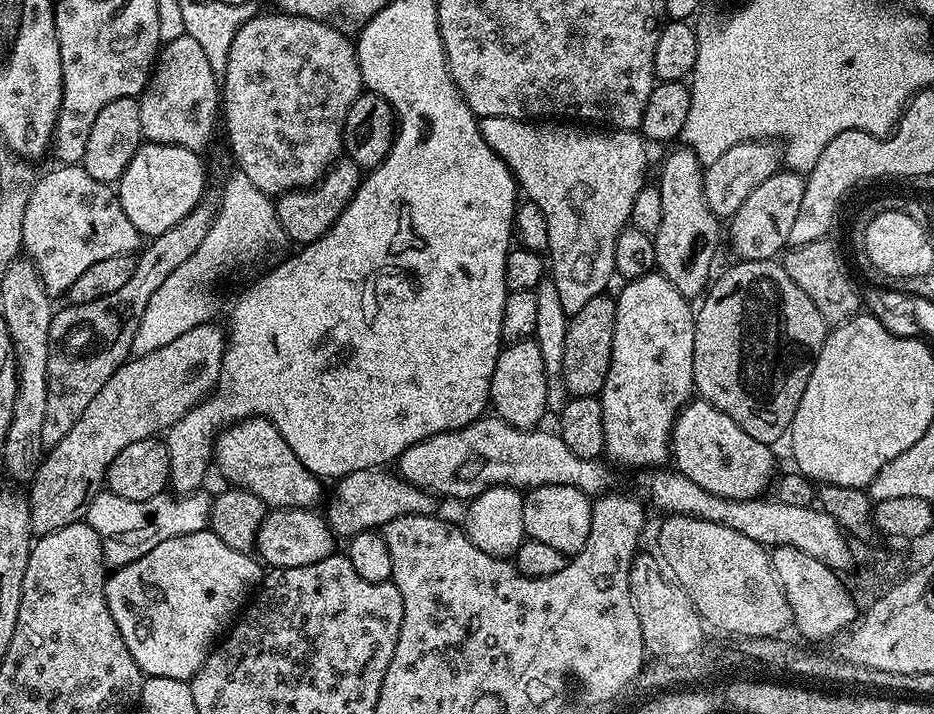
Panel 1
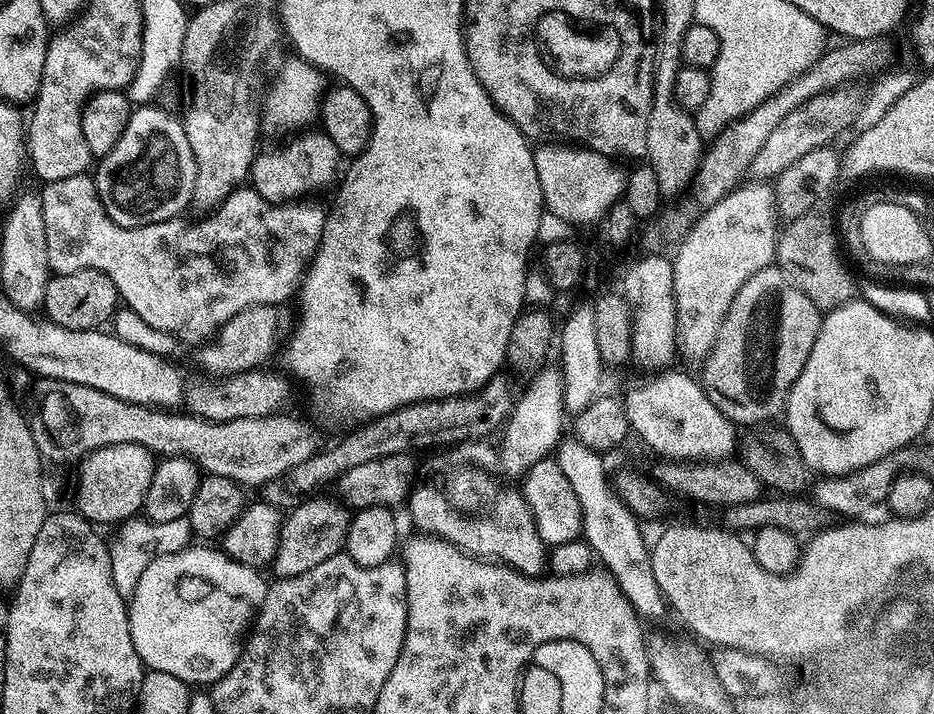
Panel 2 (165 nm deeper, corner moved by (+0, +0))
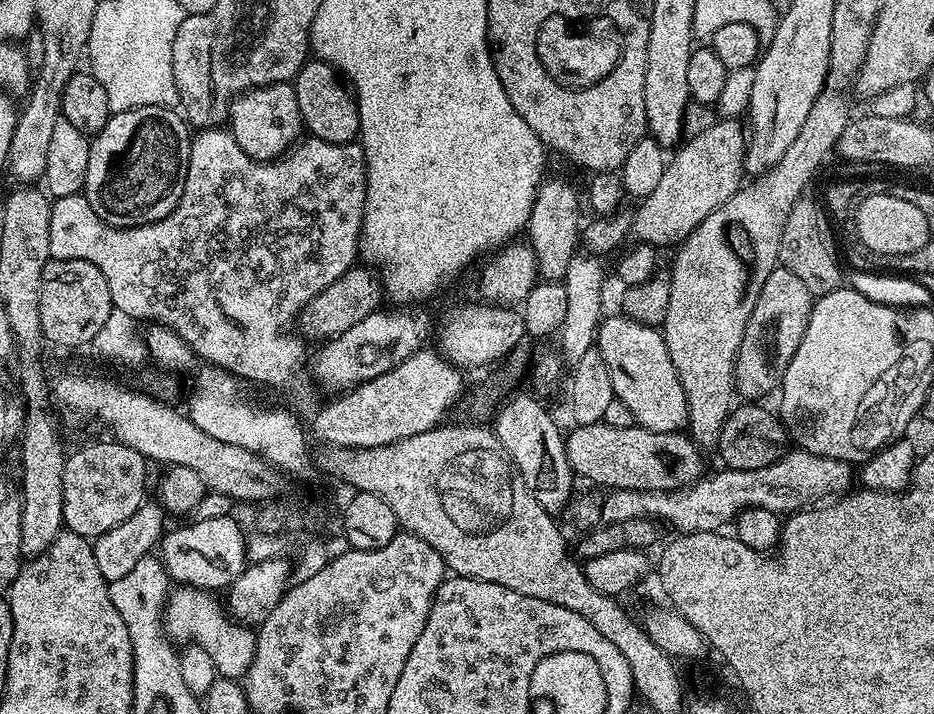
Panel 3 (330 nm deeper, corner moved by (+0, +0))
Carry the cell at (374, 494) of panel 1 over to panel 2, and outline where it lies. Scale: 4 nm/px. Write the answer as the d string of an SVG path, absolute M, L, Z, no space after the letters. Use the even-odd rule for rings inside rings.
M308 498L297 503L291 509L293 512L283 517L276 556L270 565L273 577L285 580L306 574L306 570L314 570L318 562L326 562L326 558L341 555L344 536L348 532L349 513L337 503L327 504L324 500L314 499L316 498Z

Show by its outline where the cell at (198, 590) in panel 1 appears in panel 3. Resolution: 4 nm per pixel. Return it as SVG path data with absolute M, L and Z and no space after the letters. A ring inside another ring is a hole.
M176 586L168 593L165 627L173 641L200 644L210 654L219 675L226 680L240 680L247 676L248 667L256 657L256 632L251 627L231 624L225 609L211 591L191 586Z

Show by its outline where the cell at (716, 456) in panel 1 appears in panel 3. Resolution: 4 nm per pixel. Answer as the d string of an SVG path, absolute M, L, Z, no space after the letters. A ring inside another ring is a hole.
M623 314L605 315L600 321L594 347L602 354L606 370L610 370L616 399L626 402L639 427L655 432L679 432L687 425L686 394L682 382L678 382L674 362L670 362L664 337L657 329Z

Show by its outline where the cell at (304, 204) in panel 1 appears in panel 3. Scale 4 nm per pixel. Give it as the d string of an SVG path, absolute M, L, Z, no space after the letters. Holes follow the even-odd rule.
M263 84L261 88L250 88L238 96L232 97L232 103L228 105L227 127L232 137L242 146L246 154L250 154L252 160L274 160L283 155L289 148L293 147L301 139L302 121L298 110L298 98L295 87L287 84Z

